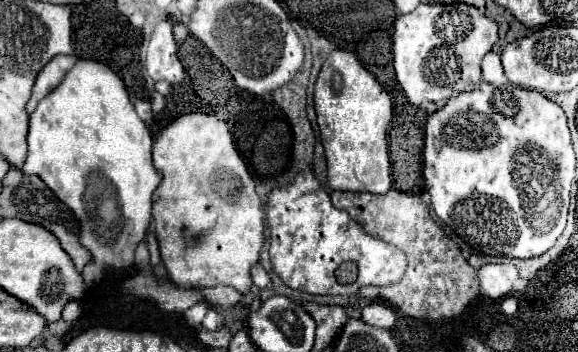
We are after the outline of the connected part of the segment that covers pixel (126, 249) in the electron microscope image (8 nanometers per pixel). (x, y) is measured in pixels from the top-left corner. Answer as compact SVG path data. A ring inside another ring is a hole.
M80 59L64 77L64 81L46 95L36 111L30 115L30 129L28 129L28 157L22 167L26 175L38 175L44 183L54 191L54 195L74 211L80 223L80 243L90 251L92 263L88 263L82 271L82 277L88 285L100 283L108 269L128 269L134 265L134 253L142 239L146 239L152 219L152 193L160 185L162 175L156 171L152 163L152 137L144 121L136 115L134 105L128 97L124 81L104 63L94 59ZM88 175L102 175L106 177L118 197L118 219L104 221L86 211L84 205L84 191L88 185Z

